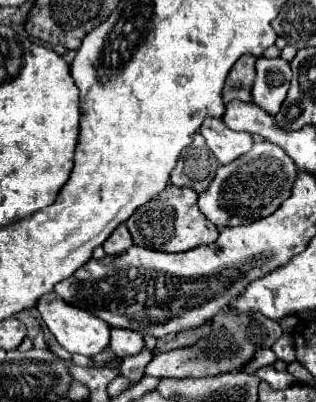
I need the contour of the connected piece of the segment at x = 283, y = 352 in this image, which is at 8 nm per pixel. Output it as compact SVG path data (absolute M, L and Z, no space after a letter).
M281 337L273 347L273 353L277 355L277 359L285 361L285 363L293 363L297 357L295 357L295 347L293 347L293 337Z

